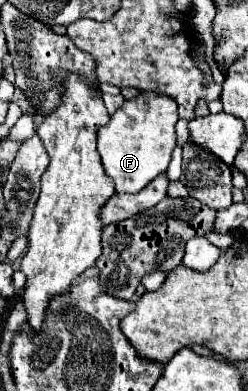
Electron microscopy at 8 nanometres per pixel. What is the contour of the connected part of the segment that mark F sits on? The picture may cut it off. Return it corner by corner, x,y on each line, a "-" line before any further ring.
142,91
134,99
126,99
110,121
98,129
98,153
118,193
138,193
166,171
170,155
176,147
176,121
178,111
170,97

